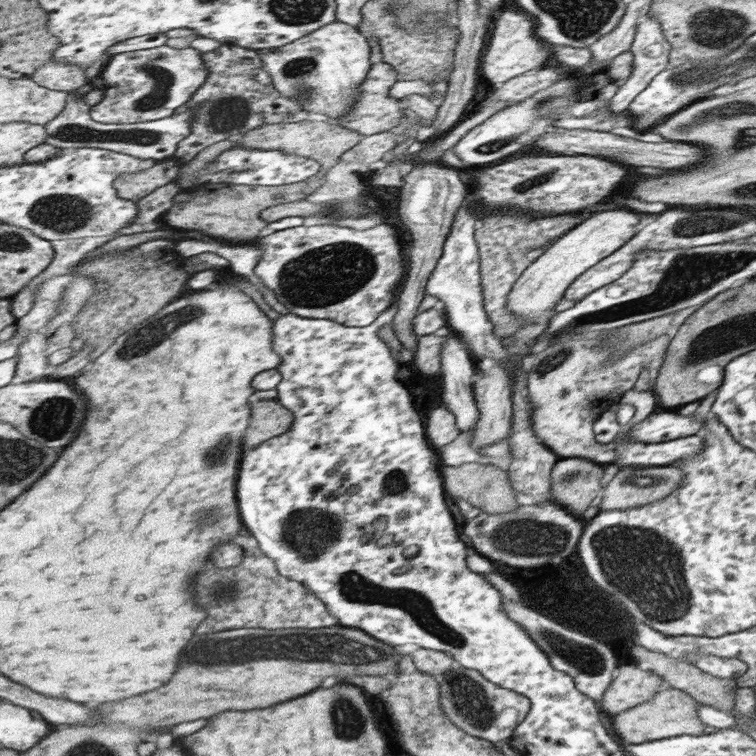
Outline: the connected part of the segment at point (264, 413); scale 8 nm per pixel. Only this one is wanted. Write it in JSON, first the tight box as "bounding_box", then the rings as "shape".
{"bounding_box":[246,398,296,450],"shape":[[[265,398],[254,404],[254,422],[250,434],[246,436],[246,448],[256,450],[264,442],[283,436],[292,428],[296,416],[292,410],[284,408],[278,399]]]}

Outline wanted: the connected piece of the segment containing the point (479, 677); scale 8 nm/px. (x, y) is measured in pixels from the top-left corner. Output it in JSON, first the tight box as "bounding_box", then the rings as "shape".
{"bounding_box":[436,665,532,744],"shape":[[[454,665],[436,679],[438,686],[441,687],[441,704],[442,710],[446,712],[446,718],[476,738],[496,744],[508,740],[513,736],[517,724],[525,720],[532,708],[532,703],[525,695],[490,682],[475,668],[467,669]]]}

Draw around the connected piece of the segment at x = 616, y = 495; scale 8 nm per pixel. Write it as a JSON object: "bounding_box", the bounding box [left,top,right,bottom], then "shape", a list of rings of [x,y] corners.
{"bounding_box":[599,465,684,511],"shape":[[[672,465],[622,468],[608,484],[602,487],[602,503],[599,507],[602,511],[629,509],[665,499],[674,492],[674,489],[680,487],[682,477],[684,472],[678,466]]]}

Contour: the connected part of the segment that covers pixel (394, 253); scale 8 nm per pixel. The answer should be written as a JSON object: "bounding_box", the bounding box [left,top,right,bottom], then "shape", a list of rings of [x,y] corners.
{"bounding_box":[256,224,404,328],"shape":[[[388,224],[368,230],[300,226],[260,238],[258,244],[264,248],[264,258],[256,268],[257,279],[266,280],[278,301],[303,318],[332,319],[360,328],[374,325],[374,320],[389,309],[404,274],[396,230]]]}

